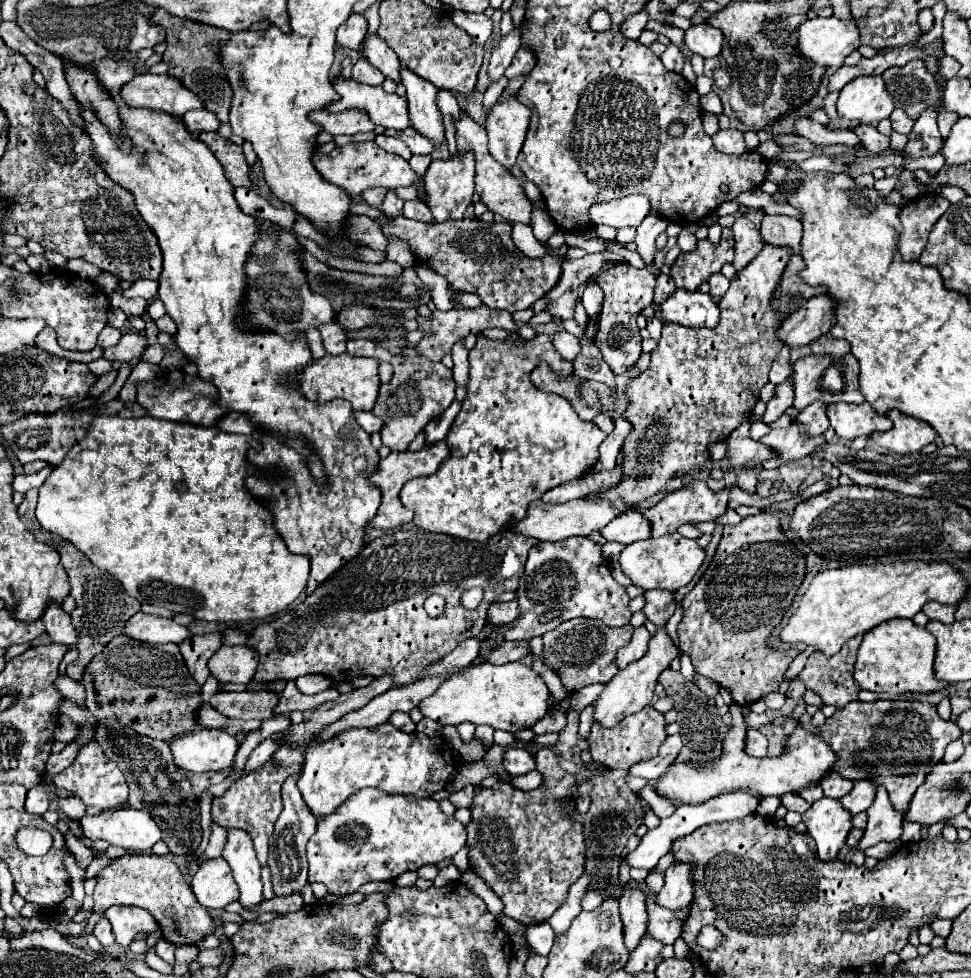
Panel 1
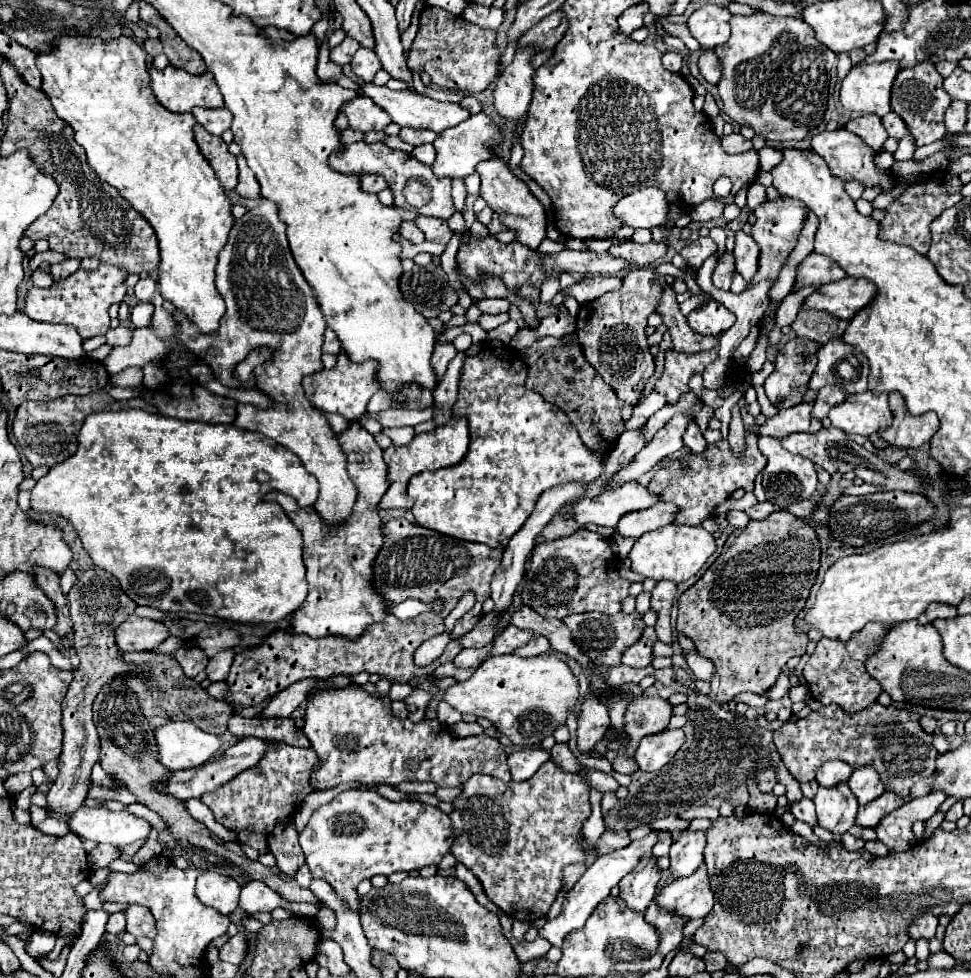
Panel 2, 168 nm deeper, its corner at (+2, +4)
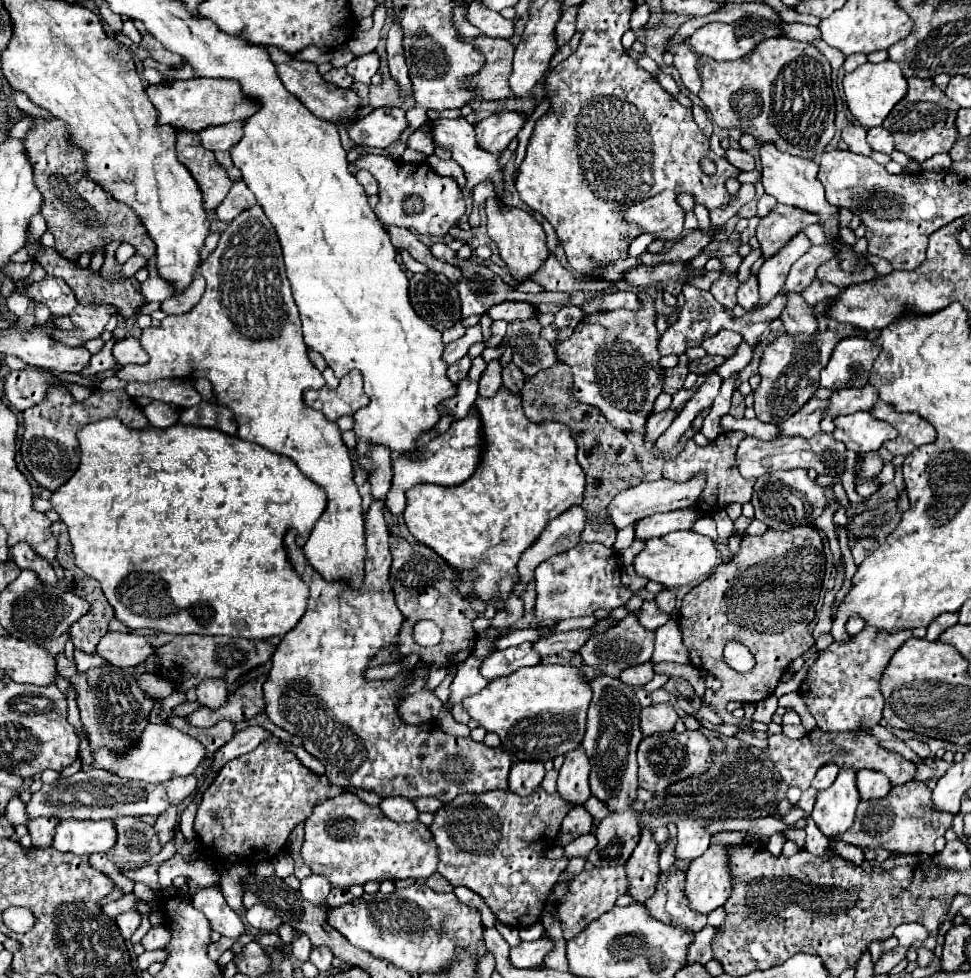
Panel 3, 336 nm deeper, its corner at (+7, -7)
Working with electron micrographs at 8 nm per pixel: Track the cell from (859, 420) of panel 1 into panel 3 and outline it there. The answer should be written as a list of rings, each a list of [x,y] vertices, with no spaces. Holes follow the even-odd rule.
[[[868,411],[840,415],[834,419],[834,423],[834,439],[842,441],[848,449],[856,453],[878,451],[884,441],[896,437],[896,429],[892,425],[874,419]]]

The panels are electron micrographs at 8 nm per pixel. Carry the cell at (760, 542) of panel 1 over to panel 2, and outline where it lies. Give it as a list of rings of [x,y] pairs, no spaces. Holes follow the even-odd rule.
[[[779,510],[769,514],[765,520],[751,520],[745,528],[733,530],[717,560],[689,590],[683,592],[683,600],[679,596],[677,634],[691,638],[697,652],[715,664],[721,678],[721,688],[715,696],[717,702],[729,702],[739,692],[765,694],[775,684],[783,664],[793,656],[805,654],[809,638],[805,632],[793,628],[797,614],[791,614],[791,610],[785,612],[783,608],[805,606],[819,570],[819,556],[821,548],[815,530],[801,518]]]

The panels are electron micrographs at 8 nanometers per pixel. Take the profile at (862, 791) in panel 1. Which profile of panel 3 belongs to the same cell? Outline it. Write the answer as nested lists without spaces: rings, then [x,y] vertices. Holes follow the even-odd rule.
[[[870,769],[858,771],[858,791],[860,791],[860,795],[862,795],[862,801],[880,799],[880,797],[884,797],[890,789],[892,789],[890,781],[888,781],[886,775],[882,775],[880,771],[870,771]]]

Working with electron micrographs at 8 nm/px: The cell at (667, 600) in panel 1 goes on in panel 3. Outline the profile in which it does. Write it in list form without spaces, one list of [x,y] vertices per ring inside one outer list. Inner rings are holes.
[[[664,589],[664,591],[660,591],[660,593],[656,595],[656,603],[658,603],[658,607],[660,607],[662,611],[670,613],[670,611],[676,607],[676,593],[674,593],[672,589]]]

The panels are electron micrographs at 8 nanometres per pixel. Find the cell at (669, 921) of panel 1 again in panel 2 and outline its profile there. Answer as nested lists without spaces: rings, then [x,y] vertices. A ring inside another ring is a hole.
[[[701,864],[693,876],[673,880],[669,886],[659,890],[655,902],[659,908],[673,912],[679,918],[693,920],[707,916],[715,904],[715,898],[709,888],[705,864]]]

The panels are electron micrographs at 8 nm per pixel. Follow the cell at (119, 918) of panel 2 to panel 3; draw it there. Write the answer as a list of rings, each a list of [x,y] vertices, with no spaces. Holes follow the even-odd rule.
[[[126,911],[116,917],[116,923],[118,923],[122,937],[128,941],[132,937],[132,933],[140,927],[140,915],[138,915],[138,911]]]

